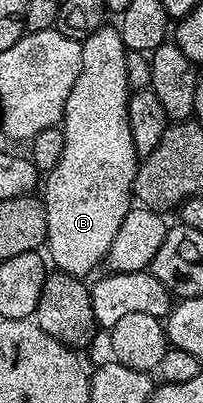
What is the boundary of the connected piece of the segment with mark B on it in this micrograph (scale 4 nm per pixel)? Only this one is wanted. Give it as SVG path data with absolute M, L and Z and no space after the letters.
M106 25L99 28L95 33L91 33L91 37L81 40L81 48L83 49L83 65L79 65L79 77L75 81L75 89L71 89L71 97L67 97L67 105L65 106L65 118L63 120L63 130L65 133L65 140L63 141L63 157L59 157L59 165L55 165L55 169L51 172L48 172L46 181L44 180L43 189L45 185L45 195L43 194L43 202L45 204L45 212L47 213L47 237L45 238L47 244L47 252L49 251L48 258L51 260L53 258L52 266L56 268L58 272L65 272L69 275L78 276L78 277L88 277L87 275L91 274L97 266L102 266L103 260L108 256L111 245L115 241L115 237L119 233L119 225L123 225L123 217L127 217L127 213L131 210L131 204L134 202L135 196L133 194L133 182L137 176L137 168L139 166L139 156L137 150L135 149L135 141L131 141L131 125L129 124L129 118L127 117L127 105L129 104L129 96L131 94L131 88L129 82L127 81L127 57L125 56L125 46L123 45L123 37L121 36L120 30L116 26Z

